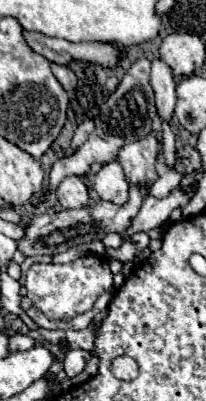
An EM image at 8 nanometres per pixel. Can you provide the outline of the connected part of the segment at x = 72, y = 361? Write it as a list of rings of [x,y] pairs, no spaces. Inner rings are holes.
[[[68,350],[66,358],[64,358],[64,372],[70,378],[78,376],[84,370],[88,358],[90,358],[90,352],[86,352],[86,350]]]

